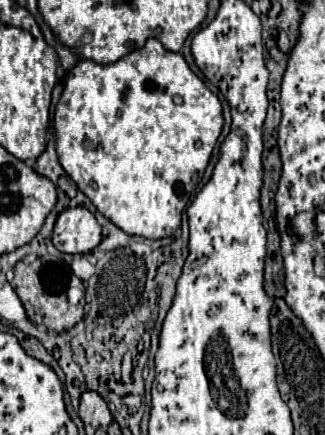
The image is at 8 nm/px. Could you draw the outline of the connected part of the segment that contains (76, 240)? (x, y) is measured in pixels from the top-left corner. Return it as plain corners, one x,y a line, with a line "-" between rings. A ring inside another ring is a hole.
73,207
59,213
55,221
53,245
63,253
89,253
101,241
101,225
85,207

